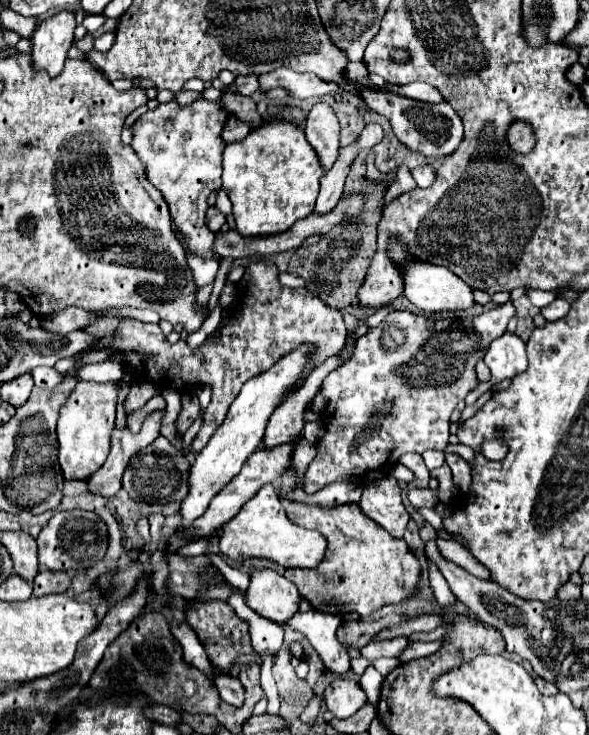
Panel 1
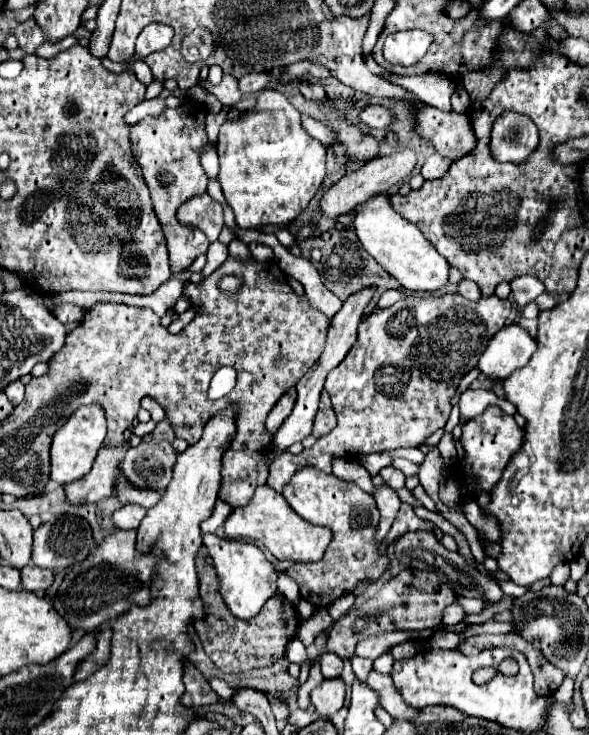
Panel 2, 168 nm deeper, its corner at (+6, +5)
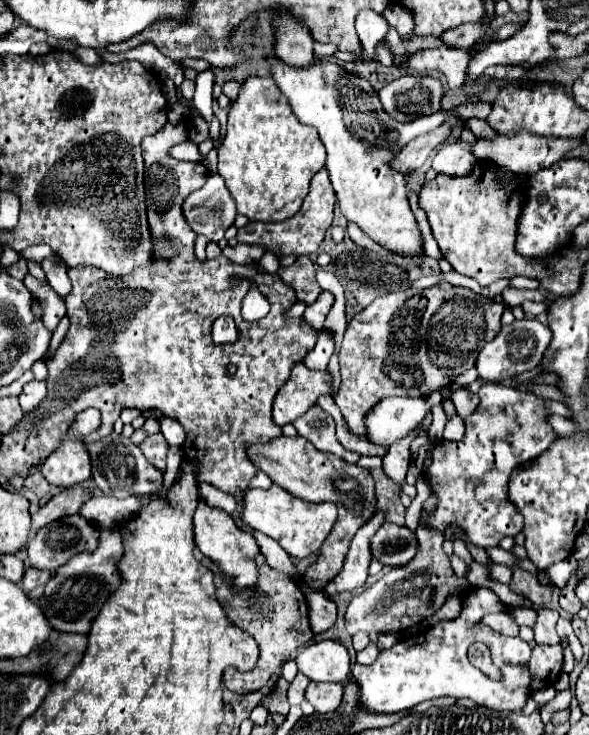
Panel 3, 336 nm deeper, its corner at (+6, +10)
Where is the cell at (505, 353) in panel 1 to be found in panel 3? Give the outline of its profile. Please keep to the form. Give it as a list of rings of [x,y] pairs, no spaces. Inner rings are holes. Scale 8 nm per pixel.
[[[524,317],[522,321],[514,321],[512,325],[504,325],[500,329],[500,333],[490,343],[486,343],[484,349],[480,351],[480,355],[476,359],[476,369],[484,381],[492,381],[492,383],[506,381],[514,375],[524,373],[524,371],[536,369],[544,351],[550,345],[550,337],[552,337],[550,329],[536,319]]]

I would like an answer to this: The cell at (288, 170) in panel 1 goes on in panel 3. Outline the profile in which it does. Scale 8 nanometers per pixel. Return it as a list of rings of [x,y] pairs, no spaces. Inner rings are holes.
[[[250,77],[230,107],[226,137],[218,149],[218,173],[224,177],[226,187],[236,201],[238,213],[246,215],[250,221],[284,221],[292,217],[302,207],[310,181],[324,167],[324,161],[326,153],[316,129],[302,125],[296,119],[284,93],[276,89],[276,83],[266,77]]]

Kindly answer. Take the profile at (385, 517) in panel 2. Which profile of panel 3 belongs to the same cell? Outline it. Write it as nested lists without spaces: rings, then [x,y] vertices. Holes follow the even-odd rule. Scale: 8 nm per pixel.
[[[380,509],[354,535],[342,571],[336,575],[336,579],[332,583],[326,585],[328,593],[334,595],[334,593],[340,593],[340,591],[354,591],[354,589],[360,589],[366,583],[368,565],[372,561],[372,553],[368,551],[368,545],[370,545],[372,533],[376,533],[376,529],[380,529],[380,523],[384,523],[384,521],[386,521],[386,511]]]

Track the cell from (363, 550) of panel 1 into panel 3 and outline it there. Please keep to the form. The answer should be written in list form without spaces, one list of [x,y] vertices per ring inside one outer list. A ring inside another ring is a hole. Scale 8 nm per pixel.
[[[300,435],[298,437],[278,437],[266,445],[252,445],[248,449],[248,455],[260,471],[264,471],[276,485],[286,489],[290,495],[294,495],[302,501],[308,501],[308,503],[330,501],[338,507],[338,521],[332,529],[332,535],[326,537],[326,541],[322,543],[318,561],[314,565],[310,565],[302,577],[310,589],[314,589],[314,591],[324,589],[328,585],[328,581],[332,581],[340,573],[340,569],[344,565],[344,557],[350,549],[354,531],[360,529],[362,523],[366,523],[376,513],[378,499],[376,499],[374,479],[372,479],[370,471],[364,467],[346,463],[332,453],[316,451],[314,445],[308,443]]]

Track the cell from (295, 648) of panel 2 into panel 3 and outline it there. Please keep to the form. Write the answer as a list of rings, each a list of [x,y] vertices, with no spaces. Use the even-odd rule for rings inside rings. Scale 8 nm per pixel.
[[[330,639],[300,649],[296,663],[300,673],[312,679],[322,675],[322,681],[346,681],[350,669],[348,651],[338,641]]]

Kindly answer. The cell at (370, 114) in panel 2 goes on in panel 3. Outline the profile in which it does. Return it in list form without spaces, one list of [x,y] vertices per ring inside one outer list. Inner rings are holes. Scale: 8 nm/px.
[[[404,75],[378,91],[380,103],[390,117],[400,123],[428,117],[440,109],[442,85],[432,77]]]

